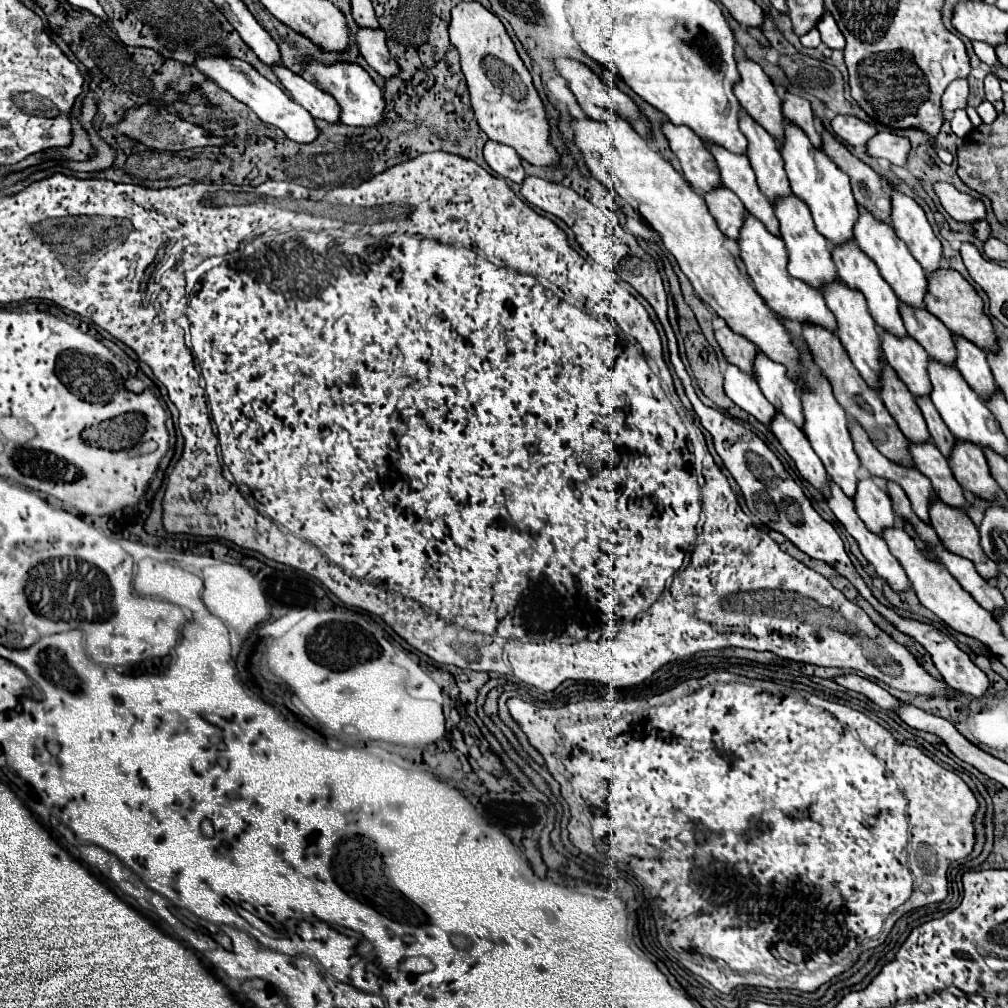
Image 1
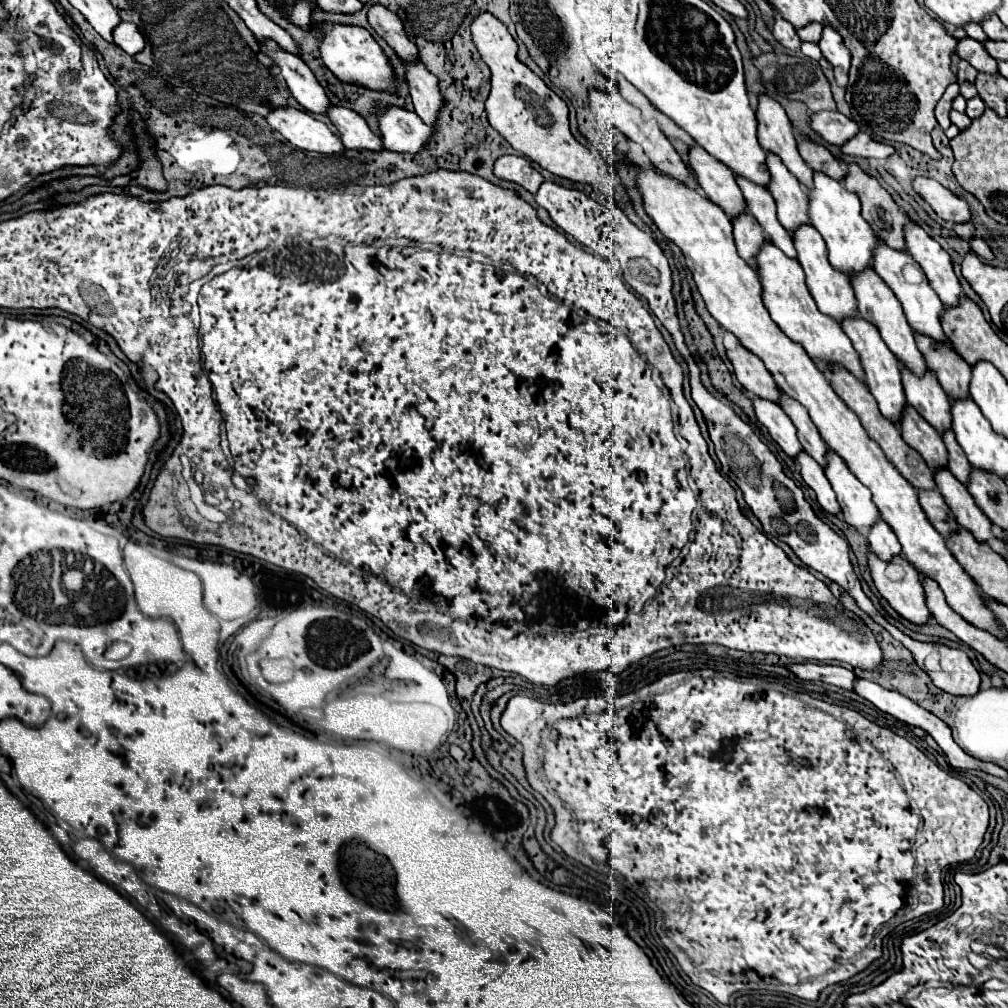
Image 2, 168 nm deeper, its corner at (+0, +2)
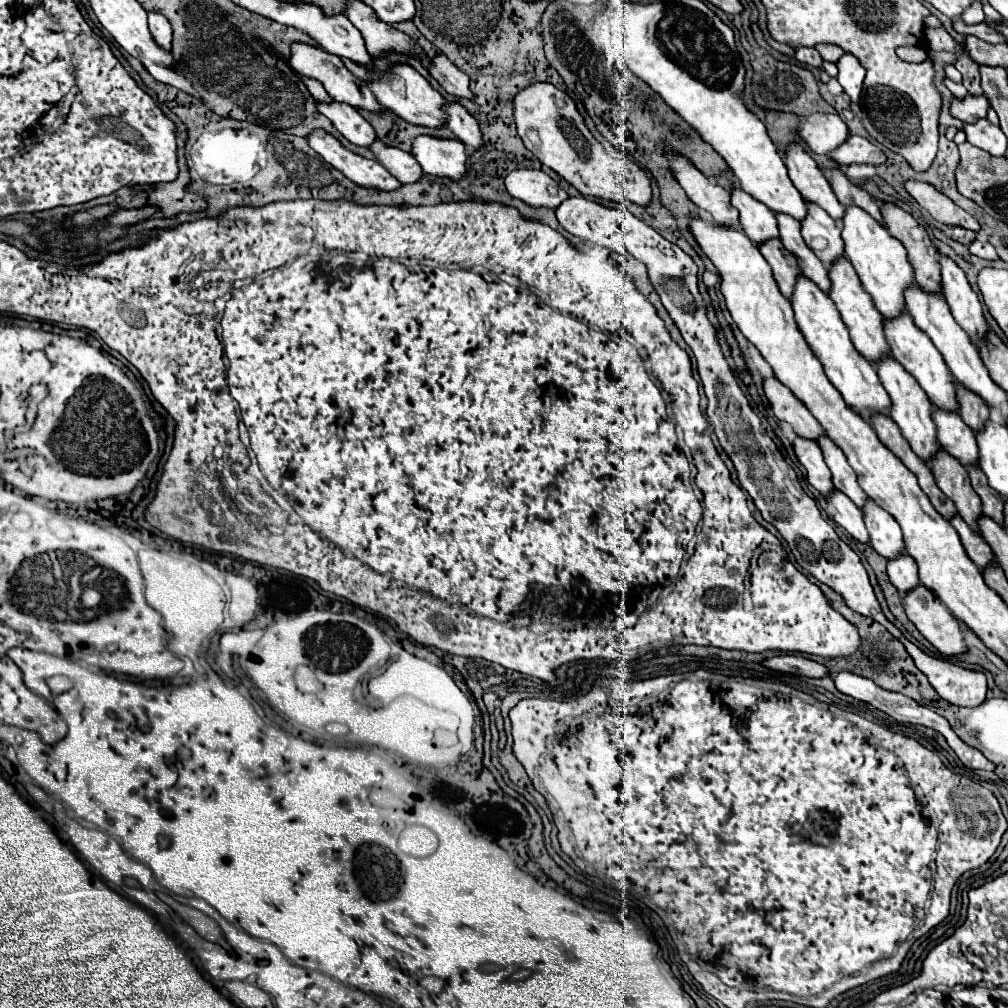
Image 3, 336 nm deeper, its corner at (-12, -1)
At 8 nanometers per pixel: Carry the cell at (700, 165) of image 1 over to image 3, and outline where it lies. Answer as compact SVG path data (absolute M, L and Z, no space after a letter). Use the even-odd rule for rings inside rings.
M732 187L730 201L738 209L740 225L744 233L750 237L750 241L762 243L764 239L778 237L776 217L772 211L768 211L768 207L764 207L764 203L760 203L758 199L754 199L738 187Z

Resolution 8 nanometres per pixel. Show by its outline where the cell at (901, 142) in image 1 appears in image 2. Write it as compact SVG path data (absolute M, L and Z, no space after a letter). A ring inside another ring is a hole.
M858 132L854 138L850 138L846 144L840 146L842 154L848 156L862 156L862 158L888 158L894 148L890 144L882 144L882 142L874 142L868 134Z

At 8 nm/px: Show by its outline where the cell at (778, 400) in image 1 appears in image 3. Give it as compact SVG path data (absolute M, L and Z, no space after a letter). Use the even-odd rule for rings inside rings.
M820 435L818 445L824 453L824 461L826 461L828 469L832 471L834 487L840 489L842 493L846 493L858 507L862 507L864 501L866 501L866 495L860 489L860 485L856 483L856 473L848 465L848 461L846 461L844 453L840 451L840 447L836 447L836 443L832 443L832 439L826 437L826 435Z

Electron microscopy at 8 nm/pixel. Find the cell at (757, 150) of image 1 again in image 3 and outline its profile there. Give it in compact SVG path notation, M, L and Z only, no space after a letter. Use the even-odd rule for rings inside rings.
M806 201L806 211L808 213L802 219L802 237L822 263L832 263L832 259L844 255L840 227L820 205L812 201Z

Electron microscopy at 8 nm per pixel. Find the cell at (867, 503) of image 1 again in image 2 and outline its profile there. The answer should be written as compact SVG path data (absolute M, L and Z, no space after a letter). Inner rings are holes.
M880 518L870 530L868 530L868 540L870 540L870 550L880 558L880 560L892 560L900 556L900 542L896 540L896 534L884 520Z

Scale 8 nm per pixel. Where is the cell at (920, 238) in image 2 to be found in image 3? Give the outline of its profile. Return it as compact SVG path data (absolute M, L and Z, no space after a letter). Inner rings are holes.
M940 255L938 263L942 273L942 295L956 323L968 333L972 343L978 345L988 331L978 295L972 291L964 271L948 255Z

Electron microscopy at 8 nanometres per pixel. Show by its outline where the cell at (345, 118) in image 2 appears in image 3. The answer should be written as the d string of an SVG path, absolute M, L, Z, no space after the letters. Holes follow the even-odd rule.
M380 139L372 141L370 151L374 153L376 161L380 165L384 165L400 183L412 183L414 179L422 177L420 165L416 163L416 159L412 159L410 153L406 153L406 151L402 151L398 147L386 145Z

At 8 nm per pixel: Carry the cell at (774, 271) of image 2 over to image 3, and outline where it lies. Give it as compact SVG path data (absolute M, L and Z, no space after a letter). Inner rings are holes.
M798 275L790 303L792 303L794 319L796 319L800 333L804 335L812 353L822 363L826 377L842 393L846 403L864 417L868 417L864 411L888 413L886 409L890 407L890 397L888 397L886 389L882 387L874 365L868 363L854 347L850 335L848 335L848 329L844 327L840 315L836 313L836 305L832 303L832 299L816 283L812 283L812 279L808 279L806 275Z

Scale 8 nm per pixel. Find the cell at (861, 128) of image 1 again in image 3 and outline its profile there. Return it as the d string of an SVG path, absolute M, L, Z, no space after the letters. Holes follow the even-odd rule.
M816 113L802 121L800 135L814 153L832 153L848 137L848 125L836 113Z

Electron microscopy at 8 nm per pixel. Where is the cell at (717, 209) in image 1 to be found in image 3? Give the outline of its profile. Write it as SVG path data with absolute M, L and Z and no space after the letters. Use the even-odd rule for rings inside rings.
M766 239L764 243L758 245L762 257L768 261L772 267L774 279L782 291L784 297L792 293L792 283L796 283L796 275L800 275L800 267L796 257L784 249L780 239Z

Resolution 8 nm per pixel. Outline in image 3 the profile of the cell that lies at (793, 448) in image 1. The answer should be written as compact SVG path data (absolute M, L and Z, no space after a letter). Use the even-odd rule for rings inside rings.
M832 489L832 495L828 497L828 501L834 507L834 517L832 519L840 527L844 527L854 539L858 539L860 543L868 543L868 531L864 527L862 513L852 503L852 499L848 499L848 495L844 495L840 489Z

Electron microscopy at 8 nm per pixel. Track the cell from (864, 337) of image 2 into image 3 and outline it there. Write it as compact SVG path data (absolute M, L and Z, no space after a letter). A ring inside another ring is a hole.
M892 355L882 357L880 363L876 363L876 371L878 371L878 377L880 377L884 389L888 391L888 395L892 399L890 417L900 427L902 437L910 443L912 451L918 457L922 457L924 461L928 461L940 449L940 443L936 439L936 425L930 417L932 403L928 401L928 395L924 395L924 391L920 391L920 385L916 383L916 379L912 379L912 375L908 375L908 371L904 371L904 367L900 367L900 363L896 363L896 359Z

